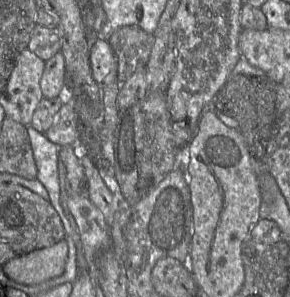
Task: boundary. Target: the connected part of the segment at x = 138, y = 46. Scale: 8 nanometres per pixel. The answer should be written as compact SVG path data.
M129 25L109 33L107 41L117 58L117 80L124 83L133 73L146 67L154 35L136 25Z

